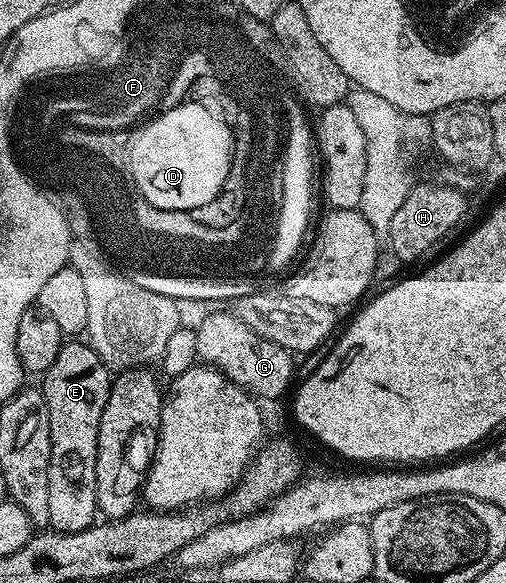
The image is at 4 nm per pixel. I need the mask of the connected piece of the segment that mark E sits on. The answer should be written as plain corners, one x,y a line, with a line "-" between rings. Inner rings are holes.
69,340
62,345
59,356
55,356
55,364
47,368
42,382
45,383
40,383
39,389
47,400
47,420
51,428
51,464
47,472
47,493
51,511
49,526
58,534
83,532
99,518
95,496
95,456
99,444
99,420
107,404
111,371
88,341

